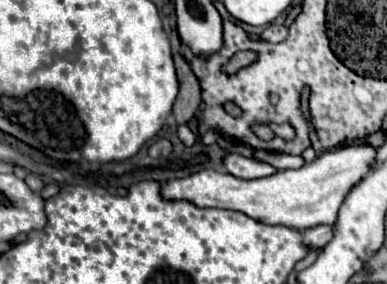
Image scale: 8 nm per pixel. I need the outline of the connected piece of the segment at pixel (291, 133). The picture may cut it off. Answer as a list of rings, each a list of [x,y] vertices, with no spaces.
[[[272,123],[269,125],[271,130],[274,132],[275,135],[286,139],[286,140],[292,140],[295,138],[295,130],[289,125],[289,124],[283,124],[283,125],[278,125],[275,123]]]

